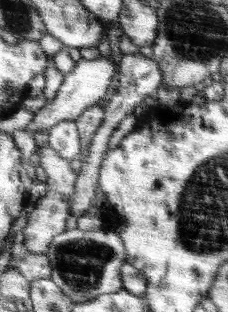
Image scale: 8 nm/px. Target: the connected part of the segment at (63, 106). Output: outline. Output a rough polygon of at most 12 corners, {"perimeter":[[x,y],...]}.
{"perimeter":[[81,59],[58,95],[35,113],[29,134],[50,131],[103,103],[115,86],[115,62]]}

